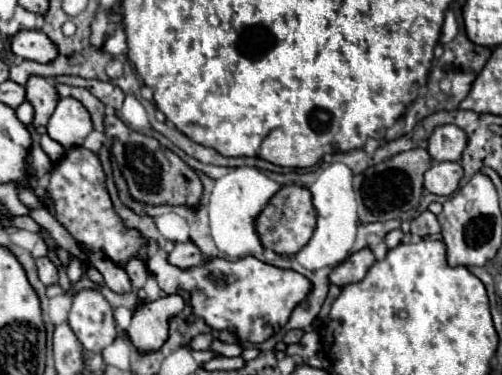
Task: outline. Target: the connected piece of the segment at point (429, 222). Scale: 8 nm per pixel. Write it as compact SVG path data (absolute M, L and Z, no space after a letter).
M423 211L417 219L413 219L413 235L417 237L427 237L427 235L437 235L441 231L437 217L431 211Z

